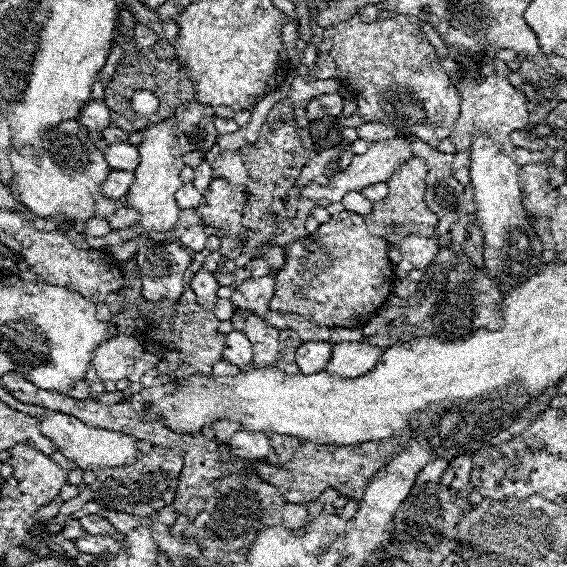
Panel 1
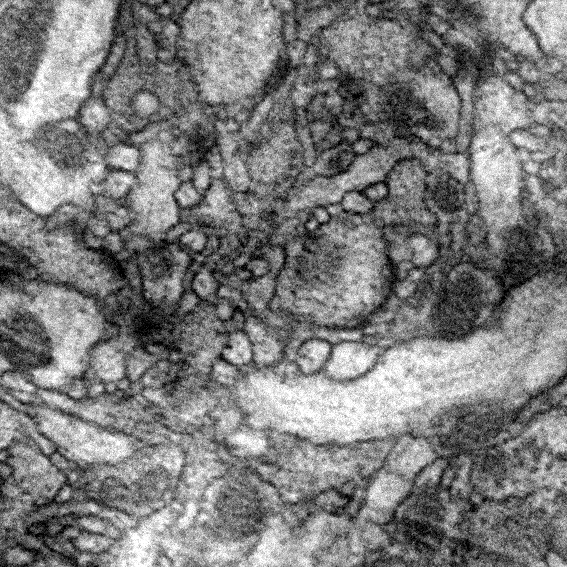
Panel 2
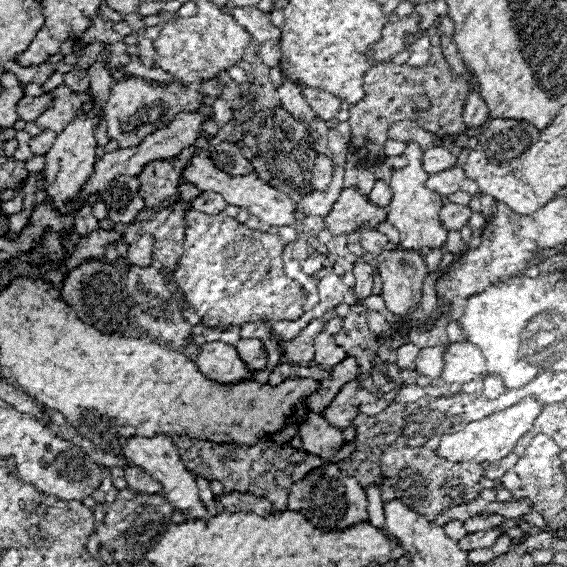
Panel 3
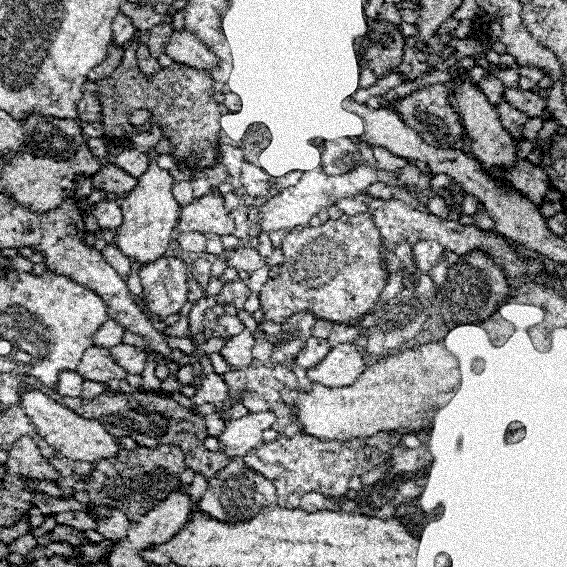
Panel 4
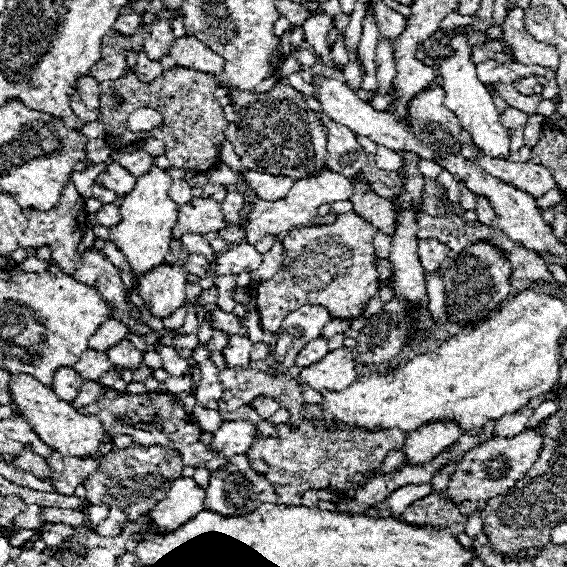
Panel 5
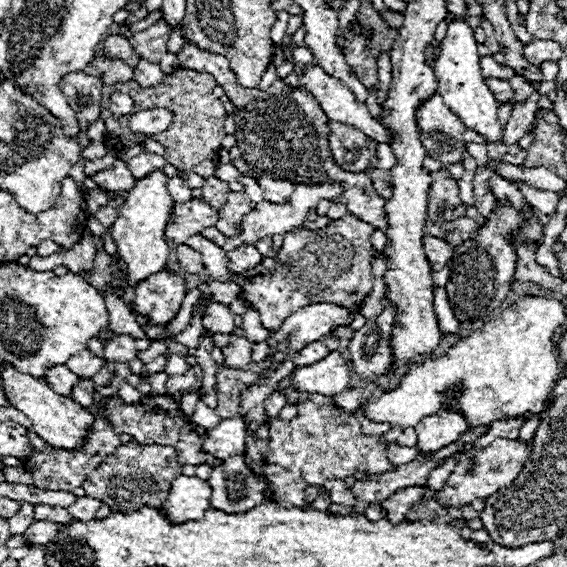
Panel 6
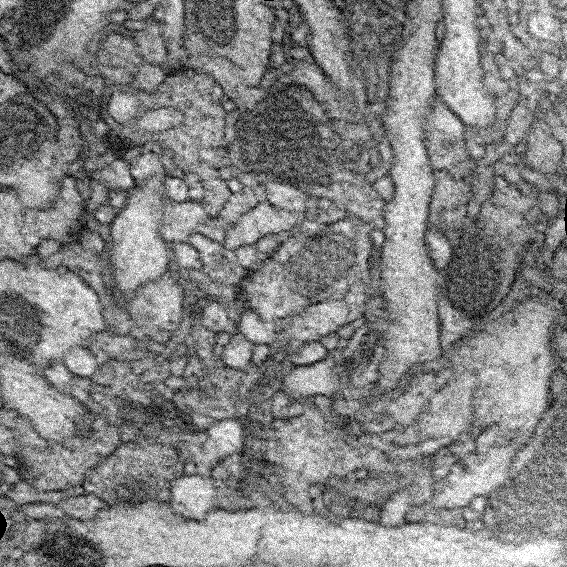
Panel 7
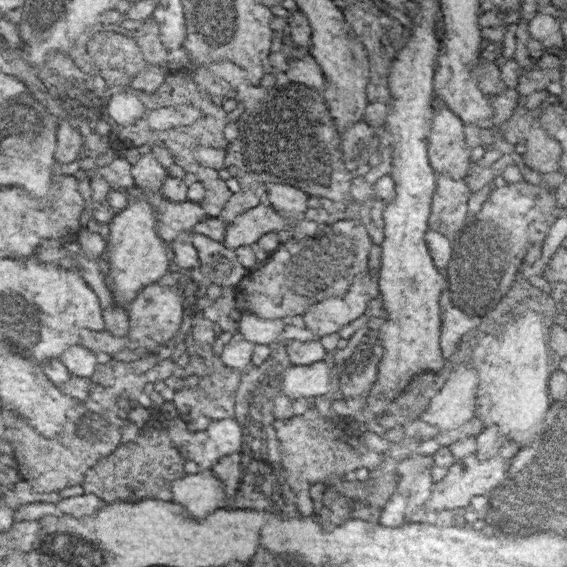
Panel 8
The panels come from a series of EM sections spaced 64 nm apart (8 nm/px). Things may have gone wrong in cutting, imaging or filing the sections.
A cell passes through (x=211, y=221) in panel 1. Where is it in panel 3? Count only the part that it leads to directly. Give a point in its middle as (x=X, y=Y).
(x=352, y=211)

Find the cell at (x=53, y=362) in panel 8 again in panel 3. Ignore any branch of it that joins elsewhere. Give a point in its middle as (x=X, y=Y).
(x=493, y=385)

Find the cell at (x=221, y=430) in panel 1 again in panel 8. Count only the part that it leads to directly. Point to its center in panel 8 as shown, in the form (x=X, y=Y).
(x=202, y=330)

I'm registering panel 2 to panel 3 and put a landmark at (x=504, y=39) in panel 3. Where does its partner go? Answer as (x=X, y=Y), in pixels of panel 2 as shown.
(x=62, y=39)

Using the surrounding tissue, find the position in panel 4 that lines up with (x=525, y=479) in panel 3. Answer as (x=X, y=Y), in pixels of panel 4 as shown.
(x=41, y=479)

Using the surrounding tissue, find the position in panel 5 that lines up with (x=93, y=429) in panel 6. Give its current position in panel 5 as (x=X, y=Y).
(x=93, y=429)

